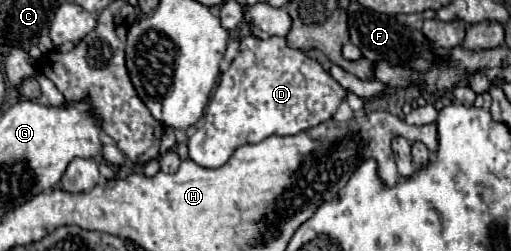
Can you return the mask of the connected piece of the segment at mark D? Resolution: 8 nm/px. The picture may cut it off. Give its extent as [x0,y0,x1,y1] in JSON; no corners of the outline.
[188,36,346,168]

